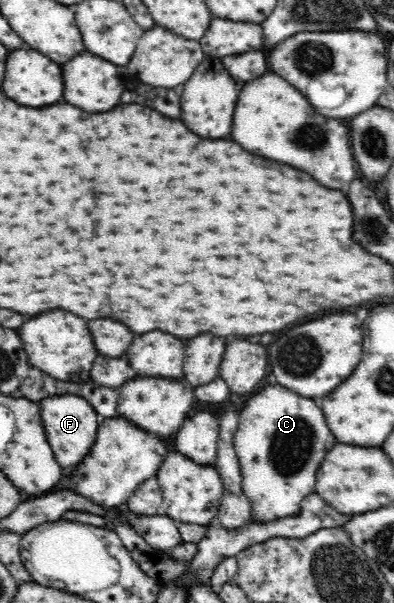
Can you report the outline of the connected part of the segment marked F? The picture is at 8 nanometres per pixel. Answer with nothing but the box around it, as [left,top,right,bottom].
[38,395,99,469]

